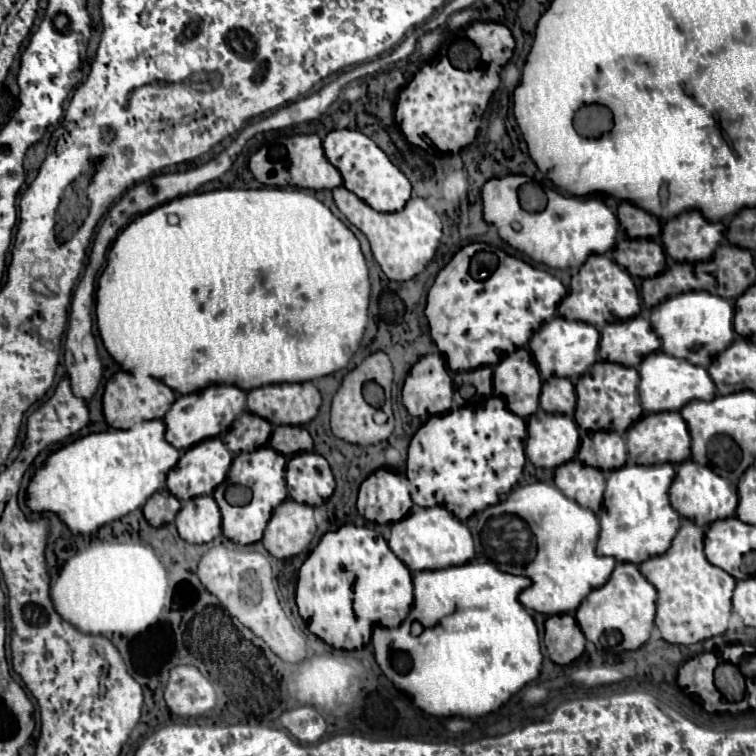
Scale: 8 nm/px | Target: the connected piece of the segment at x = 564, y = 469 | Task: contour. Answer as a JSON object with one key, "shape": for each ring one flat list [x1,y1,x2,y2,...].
{"shape":[[570,460,554,470,554,484,580,506,600,512,604,494,604,474,598,468]]}

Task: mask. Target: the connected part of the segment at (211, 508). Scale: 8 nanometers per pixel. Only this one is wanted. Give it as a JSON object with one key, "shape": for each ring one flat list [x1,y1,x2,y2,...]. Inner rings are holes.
{"shape":[[198,496,184,502,176,516,176,528,182,540,192,544,208,544,222,534,222,518,212,496]]}

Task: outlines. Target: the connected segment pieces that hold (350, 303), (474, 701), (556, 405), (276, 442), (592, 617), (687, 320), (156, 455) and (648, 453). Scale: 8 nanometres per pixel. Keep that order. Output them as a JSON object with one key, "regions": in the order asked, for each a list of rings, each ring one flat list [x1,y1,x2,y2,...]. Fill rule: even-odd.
{"regions":[[[222,188,222,190,188,194,170,200,132,220,118,234,116,242,108,252,108,262,104,272,100,274,98,290,95,293,95,313,100,338,108,354,122,366,122,370,130,374,134,372,148,374,152,378,158,378,160,382,166,382,166,386,170,386,178,394,192,394,210,384,232,384,242,390,252,390,266,384,308,382,344,368,350,362,352,354,356,352,362,334,366,330,368,298,370,298,370,282,368,282,368,268,360,252,360,242,352,234,352,230,342,220,338,220,320,200,300,190,284,190,284,188,260,188,260,190]],[[474,546,474,558,468,562,468,564,462,564,462,566,450,566,450,568,444,568,444,570,432,570,432,572,414,572,414,606,412,606,412,610,410,610,410,614,408,614,408,618,406,618,406,622,402,622,398,628,376,628,374,630,374,634,372,634,372,644,374,644,374,658,376,658,376,662,378,662,378,666,380,666,380,670,384,672,384,676,390,680,390,682,394,682,394,686,396,688,400,688,400,690,404,690,410,698,412,698,412,702,420,708,420,710,424,710,426,714,432,714,432,716,466,716,466,718,478,718,478,716,484,716,484,714,490,714,490,712,494,712,494,710,498,710,514,692,518,692,526,682,530,682,530,680,534,680,536,676,538,676,538,672,540,672,540,664,542,664,542,654,540,654,540,640,538,640,538,628,536,628,536,624,534,624,534,618,526,612,526,608,518,602,518,594,524,590,524,588,528,588,532,582,530,582,530,578,526,578,526,576,512,576,512,574,506,574,506,572,500,572,496,566,494,566,494,562,486,561,486,562,476,562,475,560,475,546],[414,620,418,620,418,622,422,622,422,626,424,626,424,632,420,634,420,636,412,636,410,634,410,624,414,622]],[[550,378,542,384,540,408,552,414,574,414,576,394,568,378]],[[276,426,266,446,278,450,284,456,312,450,312,438,304,426]],[[618,564,606,582,606,586,592,590,582,606,578,606,574,618,592,644,614,652,638,650,650,636,656,614,656,592,650,582,640,574,636,564],[616,634,616,636,610,636]],[[706,292,678,294,650,310,650,322,654,332,662,338,662,350,666,354,674,354,674,358,686,358,688,362,700,366,708,366,710,360,726,350,726,346,730,346,730,342,736,338,732,316,734,306,728,300]],[[150,420,142,422,138,426,132,426,128,430,108,430,108,432,92,432,86,436,80,436,56,452,52,452,44,466,40,466,26,488,26,506,32,512,52,512,58,516,62,524,68,526,72,534,84,534,90,536,98,532,102,526,112,524,120,520,122,516,142,508,146,500,164,486,166,474,176,466,180,458,180,452,170,446,164,438,164,422,162,420]],[[680,412,644,414,626,432,626,446,628,446,630,464,658,464,658,462,680,464,690,458,690,434]]]}

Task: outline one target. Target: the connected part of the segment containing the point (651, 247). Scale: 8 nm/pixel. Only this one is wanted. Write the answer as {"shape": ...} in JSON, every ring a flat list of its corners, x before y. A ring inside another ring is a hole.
{"shape":[[620,240,612,258,634,278,650,278,666,266,666,254,656,240]]}

